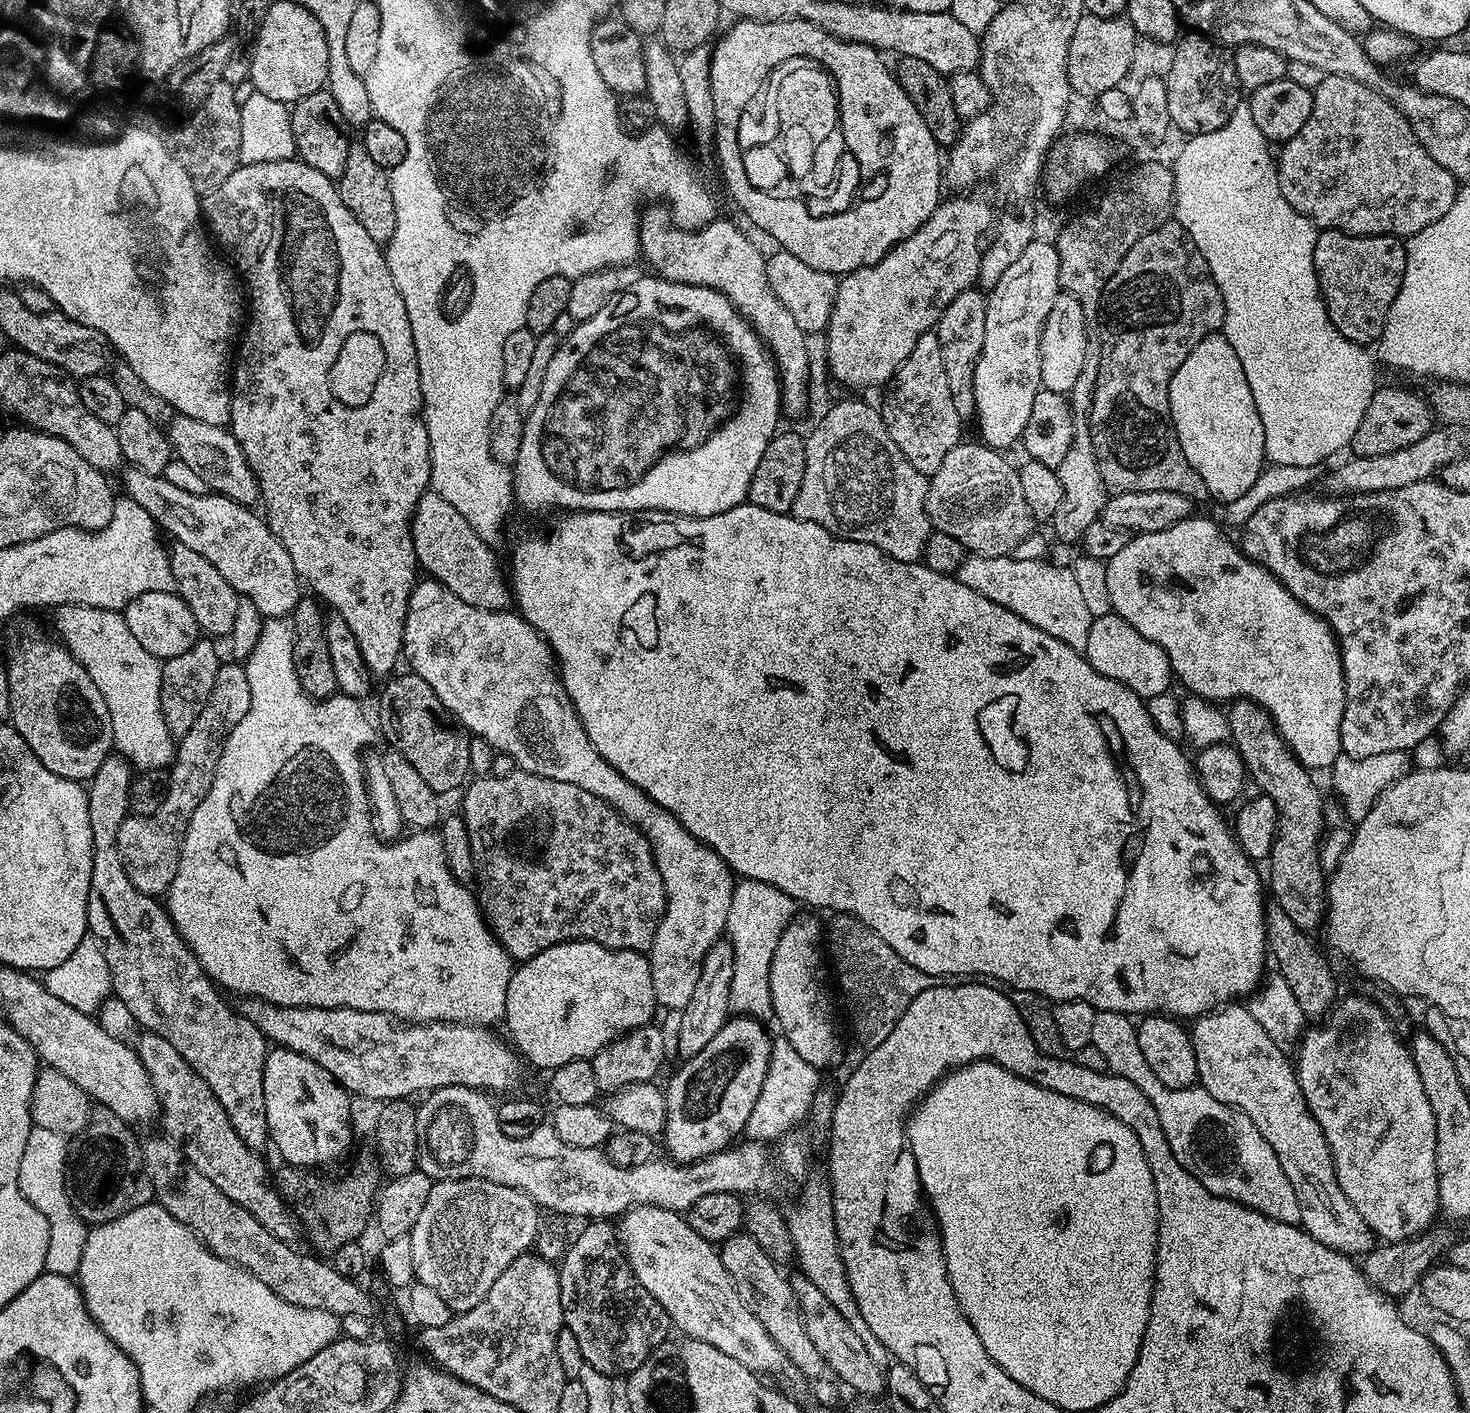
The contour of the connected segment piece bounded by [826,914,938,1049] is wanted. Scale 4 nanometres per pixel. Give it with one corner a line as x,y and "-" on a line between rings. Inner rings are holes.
836,914
831,917
833,920
826,924
826,952
832,955
832,964
836,967
836,980
840,983
840,992
844,995
844,1004
848,1007
848,1016
852,1019
852,1032
856,1040
864,1044
865,1049
876,1048
894,1030
894,1026
900,1023
902,1014
918,998
918,994
930,992
936,987
937,977
926,974
910,962
898,958
890,946
870,926
866,926
860,919
851,914

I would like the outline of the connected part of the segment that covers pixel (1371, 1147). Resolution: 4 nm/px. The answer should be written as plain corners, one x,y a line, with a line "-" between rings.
1348,996
1339,1001
1328,1013
1326,1019
1317,1028
1309,1027
1298,1041
1300,1053
1294,1056
1296,1077
1300,1083
1302,1094
1308,1103
1310,1114
1318,1122
1322,1134
1332,1151
1334,1170
1338,1174
1338,1184
1354,1202
1354,1210
1362,1214
1364,1221
1372,1227
1373,1233
1381,1241
1411,1240
1433,1227
1432,1219
1438,1216
1440,1195
1438,1194
1438,1170
1436,1169
1436,1127
1434,1126
1434,1110
1430,1110
1430,1098
1426,1098
1426,1089
1422,1086
1422,1078
1418,1078
1418,1066
1414,1066
1414,1058
1409,1045
1400,1041
1396,1033
1393,1017
1388,1016
1375,999
1367,1000
1364,996

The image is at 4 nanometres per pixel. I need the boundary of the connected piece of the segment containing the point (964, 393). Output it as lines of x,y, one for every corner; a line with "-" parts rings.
969,290
958,294
950,306
940,316
935,326
935,334
942,346
942,362
946,362
946,378
950,382
950,394
954,398
954,406
958,410
961,421
973,419
976,411
976,399
972,393
974,370
978,358
982,354
983,343
986,342
986,306
985,293
980,290

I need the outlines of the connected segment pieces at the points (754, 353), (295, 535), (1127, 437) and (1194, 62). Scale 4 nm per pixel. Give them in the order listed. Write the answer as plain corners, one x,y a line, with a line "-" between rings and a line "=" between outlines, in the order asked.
655,274
647,275
641,275
624,291
617,292
606,306
602,306
602,310
598,310
598,314
594,314
588,320
579,321
573,332
557,343
554,358
550,358
550,366
546,366
546,378
542,378
542,394
538,400
538,406
534,406
534,410
527,413
524,421
522,450
518,450
518,458
514,465
514,500
517,505
521,504
522,507
529,508
532,512
544,512
547,508
560,508
556,510
571,510
573,512
671,512
674,516
713,516
714,514
722,514
748,500
750,478
754,478
754,470
758,470
758,462
762,462
762,454
766,454
766,446
781,427
780,377
776,370
776,361
772,359
768,349
764,347
764,341
761,340
759,334
744,319
744,315
736,311
734,305
718,290
706,286
670,282
=
299,158
241,164
234,170
234,174
230,174
230,178
226,178
226,182
222,182
222,186
218,186
218,190
203,197
202,215
207,231
214,240
216,235
215,243
228,251
227,259
242,277
246,285
246,296
250,301
246,331
239,341
238,355
234,360
230,431
242,446
242,454
246,454
246,462
256,475
260,500
264,504
263,519
278,542
282,542
286,554
290,554
290,562
294,562
294,570
301,581
307,587
309,584
317,592
315,595
325,605
329,604
332,612
346,618
346,626
350,626
358,642
358,650
362,650
362,658
368,671
376,678
384,675
387,677
393,671
391,668
396,663
401,663
404,651
404,623
408,603
412,589
418,583
418,565
412,541
412,515
415,514
420,499
429,491
432,463
430,438
424,425
424,399
418,378
418,358
412,350
410,318
405,317
406,304
402,302
402,294
398,294
398,286
394,286
385,249
366,234
365,227
346,208
333,177
314,170
314,166
=
1169,220
1162,227
1158,227
1150,234
1139,238
1134,243
1134,246
1131,246
1130,252
1126,254
1121,265
1118,266
1117,272
1110,278
1105,287
1102,315
1099,317
1099,320
1100,369
1095,369
1094,372
1096,386
1092,389
1092,411
1090,413
1092,424
1090,423
1090,431
1092,433
1092,441
1094,442
1094,450
1096,451
1096,460
1100,464
1100,473
1104,479
1104,487
1113,493
1170,490
1174,494
1182,494
1186,498
1190,498
1193,502
1200,502
1200,500
1207,501
1209,494
1206,490
1206,482
1202,482
1202,474
1198,474
1198,470
1194,470
1194,466
1190,466
1190,462
1186,462
1186,454
1182,454
1180,439
1176,437
1176,428
1172,424
1168,391
1178,366
1182,366
1182,362
1186,362
1186,354
1190,354
1190,350
1194,350
1194,346
1198,346
1198,342
1202,342
1202,338
1219,333
1223,329
1224,299
1214,282
1214,278
1210,274
1210,266
1206,266
1206,258
1202,258
1198,246
1194,246
1189,232
1177,221
=
1203,34
1188,35
1192,36
1184,36
1175,45
1173,65
1166,77
1168,89
1164,97
1173,129
1191,137
1226,126
1235,107
1242,103
1242,89
1234,70
1232,52

